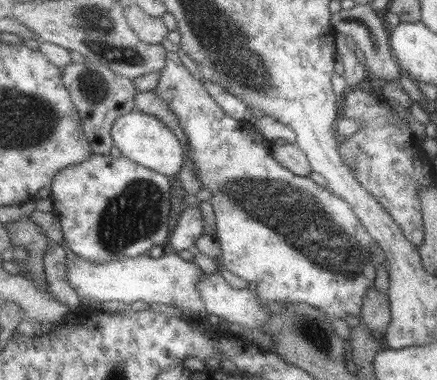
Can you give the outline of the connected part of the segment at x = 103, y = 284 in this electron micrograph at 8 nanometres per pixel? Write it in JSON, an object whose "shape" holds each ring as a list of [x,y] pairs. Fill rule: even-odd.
{"shape":[[[175,252],[164,253],[158,258],[148,254],[135,258],[119,258],[107,263],[91,263],[78,255],[68,256],[69,283],[76,289],[81,299],[91,301],[113,301],[124,305],[140,301],[155,308],[163,304],[183,310],[191,316],[204,316],[207,314],[195,284],[201,280],[201,269],[191,261],[185,261]]]}

